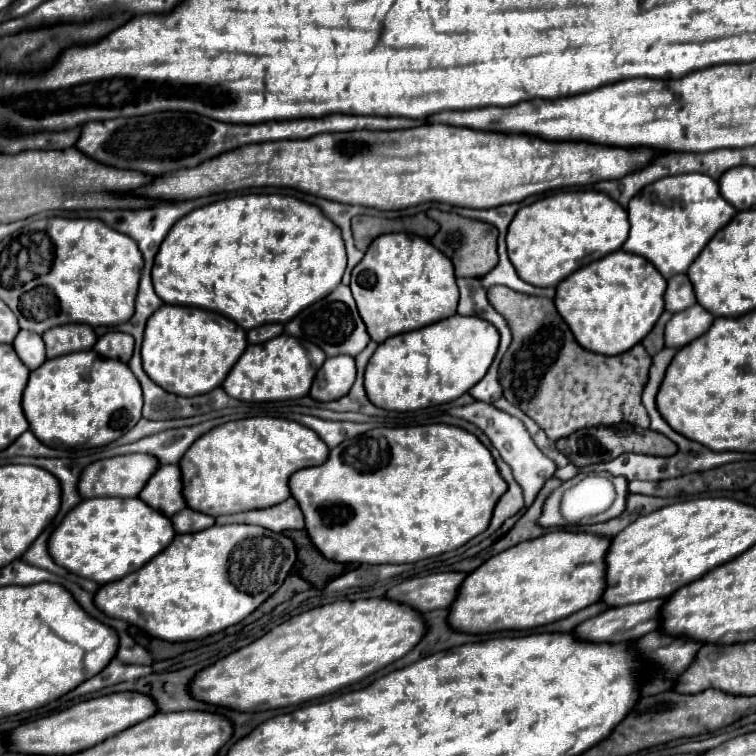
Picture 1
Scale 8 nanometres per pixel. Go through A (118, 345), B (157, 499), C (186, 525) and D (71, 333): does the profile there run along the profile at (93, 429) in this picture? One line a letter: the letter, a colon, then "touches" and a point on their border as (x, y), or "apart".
A: touches (109, 358)
B: apart
C: apart
D: touches (69, 353)

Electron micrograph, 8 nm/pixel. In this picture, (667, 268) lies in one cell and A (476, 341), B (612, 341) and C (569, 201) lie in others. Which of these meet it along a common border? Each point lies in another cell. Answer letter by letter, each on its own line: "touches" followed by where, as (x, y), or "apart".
A: apart
B: touches (646, 259)
C: touches (629, 228)

